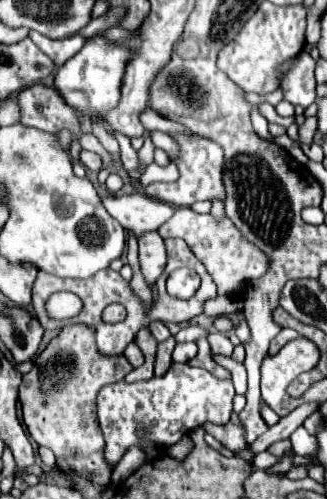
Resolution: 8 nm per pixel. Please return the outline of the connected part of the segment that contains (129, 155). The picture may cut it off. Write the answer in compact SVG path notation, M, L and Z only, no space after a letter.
M115 135L117 137L117 141L119 141L119 147L121 147L121 165L127 169L127 171L131 171L131 169L135 169L137 167L137 151L131 147L131 143L129 143L129 137L123 137L123 135Z

